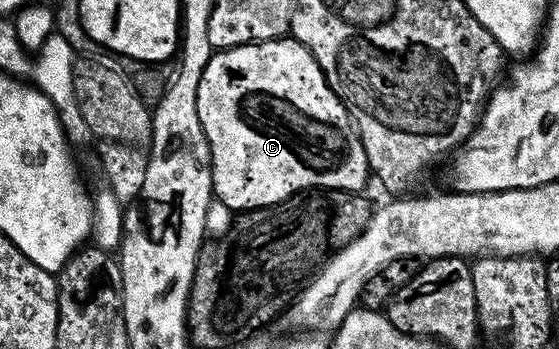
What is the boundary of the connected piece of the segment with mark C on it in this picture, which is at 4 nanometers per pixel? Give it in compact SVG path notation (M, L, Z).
M292 38L280 40L258 40L256 44L241 44L234 48L214 51L210 56L203 74L199 78L197 91L197 110L199 122L203 126L203 134L207 134L211 166L213 167L213 194L216 199L223 201L234 213L244 214L250 210L272 209L283 203L289 196L310 188L334 188L344 192L361 192L364 184L371 180L371 169L367 162L365 147L360 140L344 102L334 94L332 86L325 81L325 75L315 58L301 43Z

